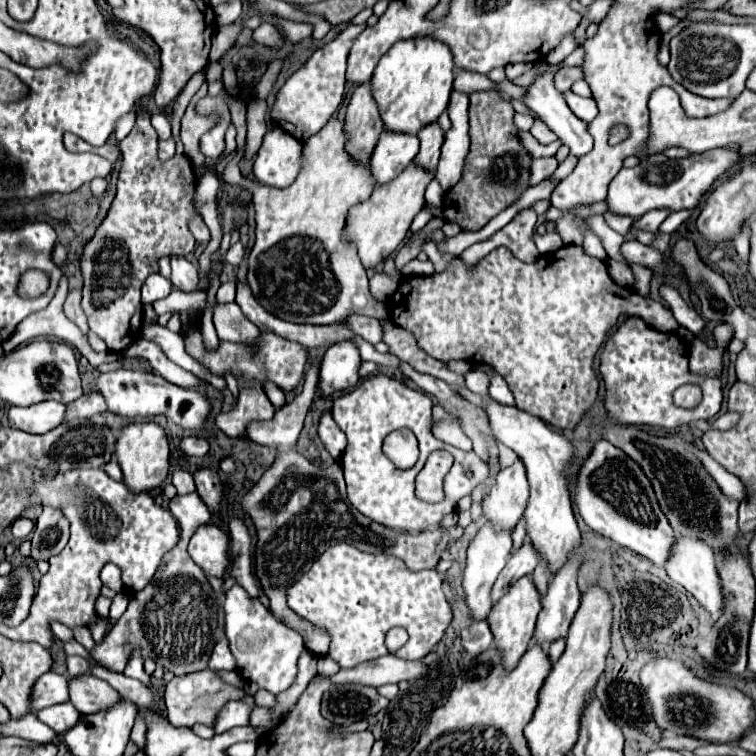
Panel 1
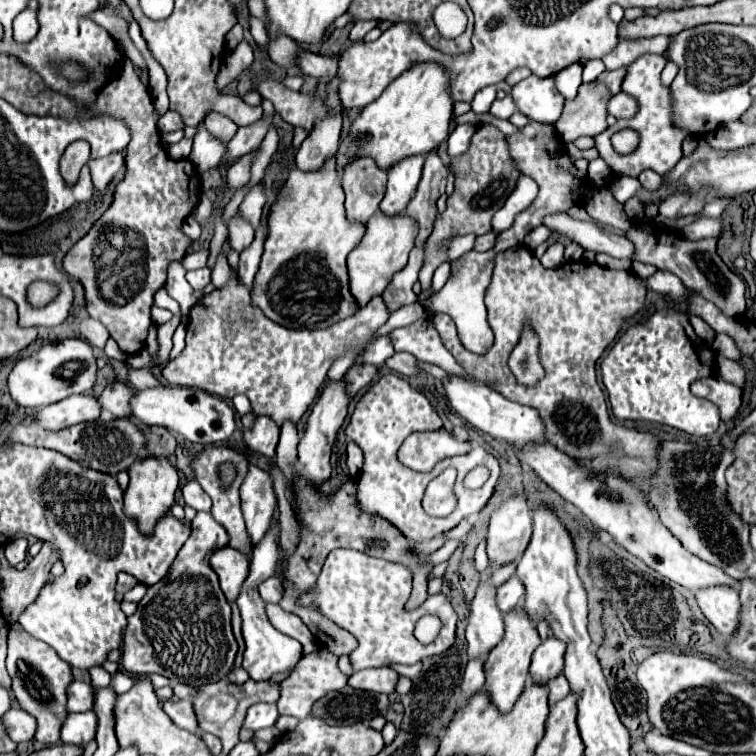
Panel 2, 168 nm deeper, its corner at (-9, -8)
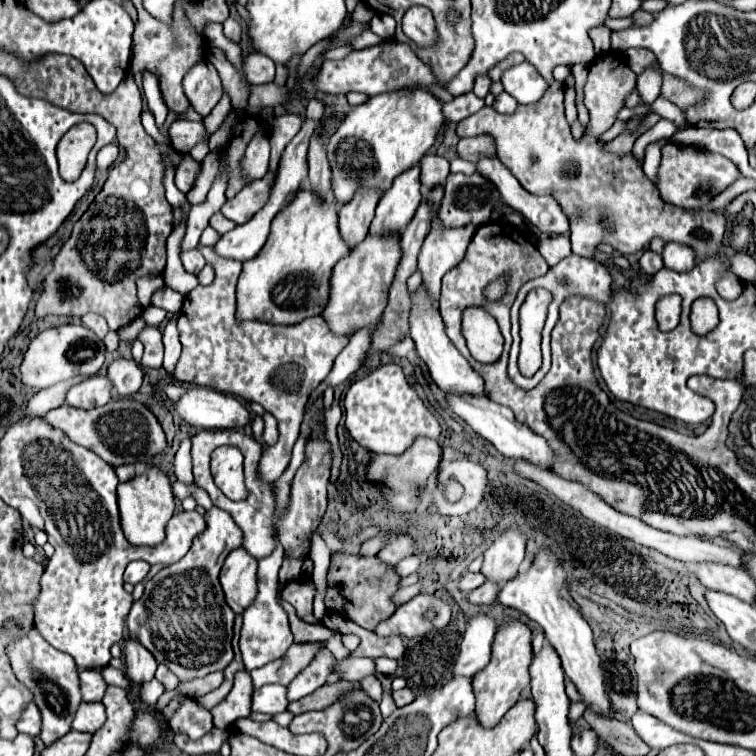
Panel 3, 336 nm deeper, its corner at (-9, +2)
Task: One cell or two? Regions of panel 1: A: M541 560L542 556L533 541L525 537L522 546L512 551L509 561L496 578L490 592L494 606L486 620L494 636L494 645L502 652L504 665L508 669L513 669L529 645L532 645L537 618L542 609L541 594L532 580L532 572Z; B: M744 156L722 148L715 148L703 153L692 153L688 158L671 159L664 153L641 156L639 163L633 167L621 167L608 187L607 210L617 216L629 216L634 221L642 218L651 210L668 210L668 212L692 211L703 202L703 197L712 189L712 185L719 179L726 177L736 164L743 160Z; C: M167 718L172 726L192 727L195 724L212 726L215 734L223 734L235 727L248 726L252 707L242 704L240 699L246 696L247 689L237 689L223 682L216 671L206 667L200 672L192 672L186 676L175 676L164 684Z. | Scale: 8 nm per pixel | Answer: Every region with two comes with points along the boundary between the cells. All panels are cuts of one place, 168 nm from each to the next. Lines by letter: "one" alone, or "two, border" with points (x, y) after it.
A: two, border (531, 575), (522, 575), (494, 603)
B: one
C: two, border (239, 701), (227, 701), (216, 713), (211, 722), (212, 725)

